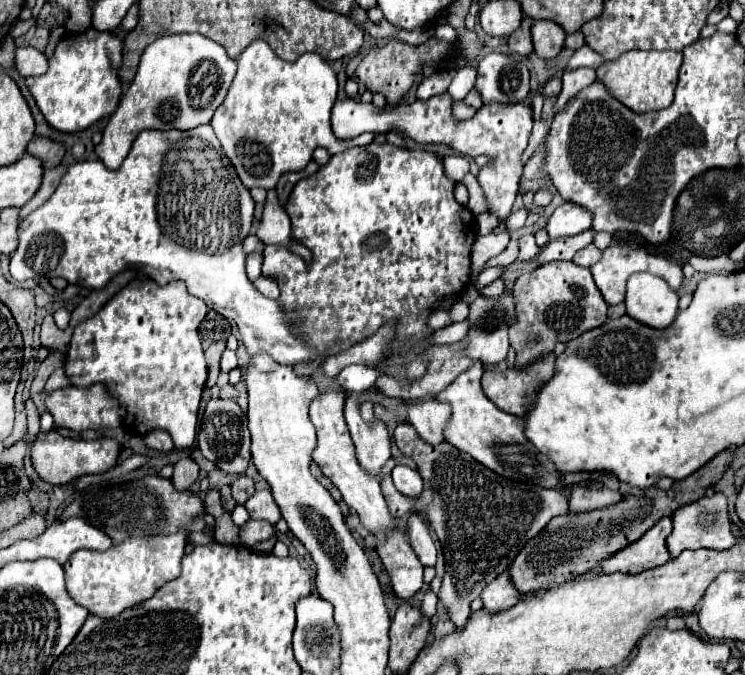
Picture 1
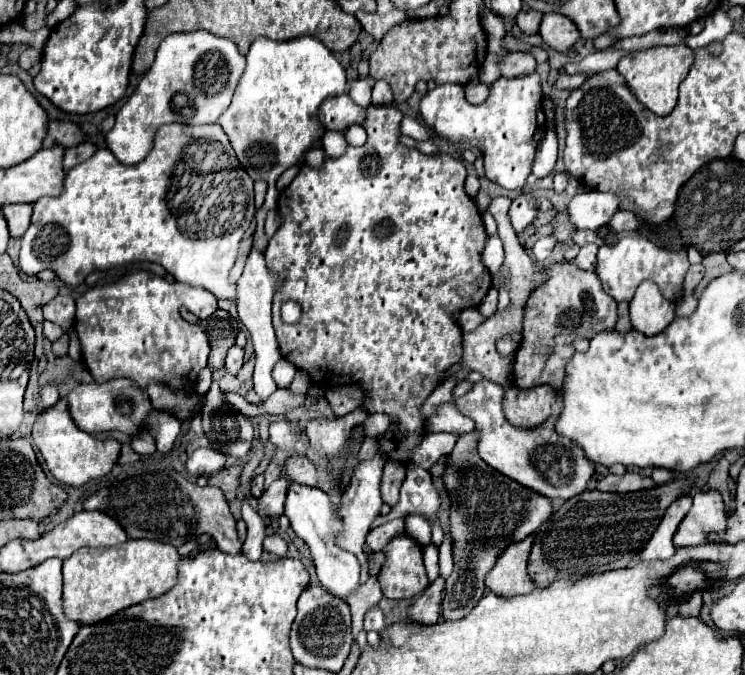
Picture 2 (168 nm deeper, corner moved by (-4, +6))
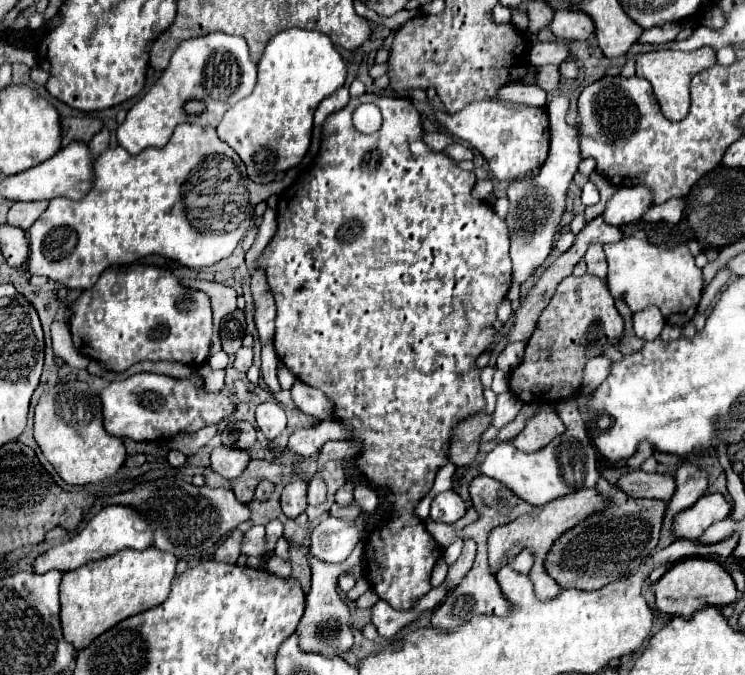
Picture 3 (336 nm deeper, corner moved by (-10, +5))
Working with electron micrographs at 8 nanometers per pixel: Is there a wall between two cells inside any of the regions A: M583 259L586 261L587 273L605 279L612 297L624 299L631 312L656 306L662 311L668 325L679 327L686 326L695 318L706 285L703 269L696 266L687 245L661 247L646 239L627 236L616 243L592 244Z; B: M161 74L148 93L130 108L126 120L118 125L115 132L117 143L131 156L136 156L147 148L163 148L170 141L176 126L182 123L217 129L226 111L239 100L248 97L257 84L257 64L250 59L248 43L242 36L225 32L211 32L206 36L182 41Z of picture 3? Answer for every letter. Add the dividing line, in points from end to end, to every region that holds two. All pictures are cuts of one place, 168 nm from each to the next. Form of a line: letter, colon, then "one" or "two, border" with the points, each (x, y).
A: two, border (603, 245), (603, 254), (606, 260), (605, 278)
B: one

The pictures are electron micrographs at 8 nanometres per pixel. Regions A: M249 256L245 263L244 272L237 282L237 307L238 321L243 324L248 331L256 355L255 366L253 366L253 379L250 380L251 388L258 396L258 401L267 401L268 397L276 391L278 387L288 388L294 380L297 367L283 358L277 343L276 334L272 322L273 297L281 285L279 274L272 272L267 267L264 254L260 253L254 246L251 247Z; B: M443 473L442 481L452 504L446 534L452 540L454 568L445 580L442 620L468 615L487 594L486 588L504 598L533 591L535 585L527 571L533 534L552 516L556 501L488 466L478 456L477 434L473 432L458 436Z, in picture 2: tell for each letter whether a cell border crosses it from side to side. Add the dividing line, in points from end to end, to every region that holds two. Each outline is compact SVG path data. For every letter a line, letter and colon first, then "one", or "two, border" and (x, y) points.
A: two, border (283, 359), (273, 366), (270, 373), (277, 387)
B: two, border (532, 536), (528, 535), (518, 543), (510, 544), (501, 553), (484, 578), (486, 587)

